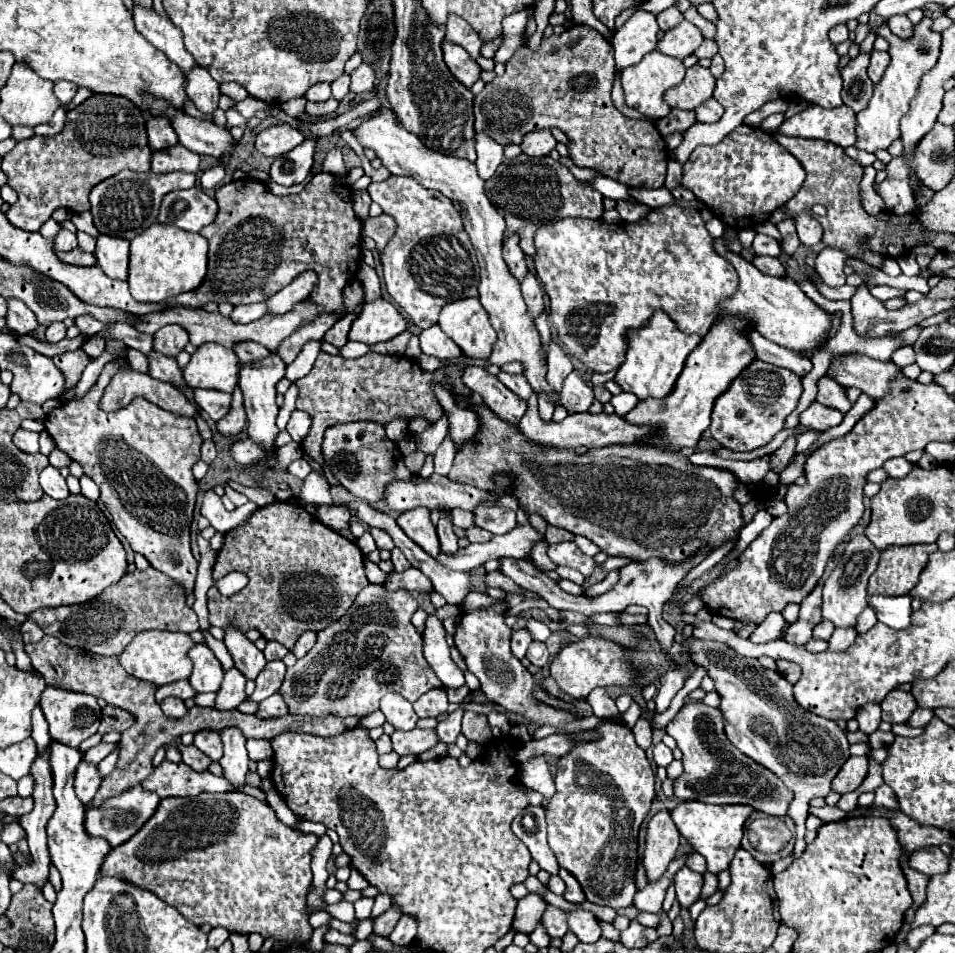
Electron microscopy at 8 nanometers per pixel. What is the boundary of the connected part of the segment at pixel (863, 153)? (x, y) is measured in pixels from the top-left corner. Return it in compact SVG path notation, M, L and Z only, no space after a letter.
M857 146L847 148L847 154L849 154L853 160L857 160L861 166L869 166L869 164L873 164L873 162L877 160L875 154L871 154L871 152L867 152L867 150L859 150Z

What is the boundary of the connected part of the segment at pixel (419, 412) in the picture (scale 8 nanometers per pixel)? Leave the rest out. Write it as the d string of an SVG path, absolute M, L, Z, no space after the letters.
M319 352L311 372L303 378L299 378L295 382L295 386L299 388L299 396L297 396L297 408L307 412L311 416L311 428L309 428L309 434L305 436L305 440L301 442L303 450L313 456L317 462L323 464L321 460L321 442L323 442L323 432L333 426L333 424L341 424L341 422L355 422L355 420L371 420L371 422L379 422L379 424L387 424L389 420L393 418L415 418L415 416L425 416L427 420L433 420L437 422L437 418L443 416L443 408L441 404L435 400L431 388L429 388L429 382L431 380L437 380L441 382L443 386L449 386L453 382L455 386L455 394L457 396L467 396L469 390L463 386L461 382L461 370L455 370L455 368L447 368L447 370L435 370L433 374L431 372L425 372L421 370L421 366L415 362L415 360L407 360L405 356L387 356L387 354L377 354L377 352L369 352L361 358L355 358L355 360L349 360L349 358L343 358L343 356L331 356L327 352Z

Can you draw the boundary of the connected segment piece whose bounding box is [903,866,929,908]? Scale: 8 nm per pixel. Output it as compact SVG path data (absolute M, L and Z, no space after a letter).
M903 866L903 872L907 876L907 888L913 896L913 906L919 908L923 906L923 902L927 900L927 884L929 884L929 876L923 876L921 872L915 872L909 866Z

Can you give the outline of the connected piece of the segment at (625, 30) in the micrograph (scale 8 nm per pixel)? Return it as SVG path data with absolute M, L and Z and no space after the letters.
M637 10L611 38L617 68L623 70L631 64L637 64L647 52L655 50L657 32L657 16L647 10Z

